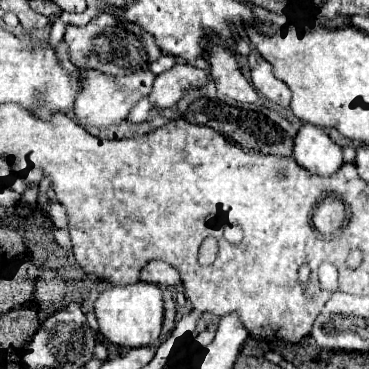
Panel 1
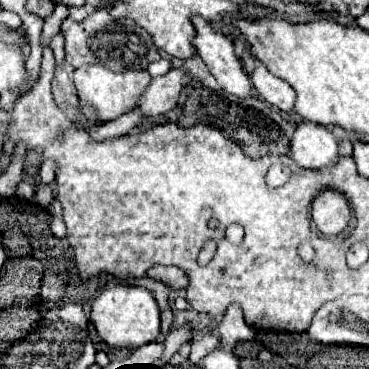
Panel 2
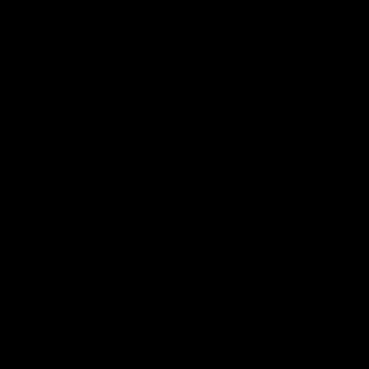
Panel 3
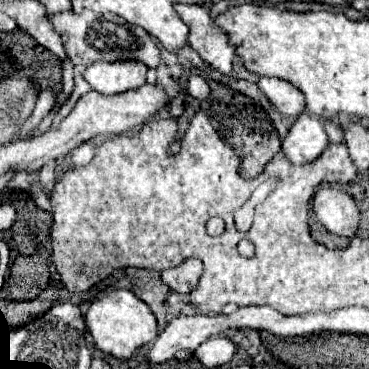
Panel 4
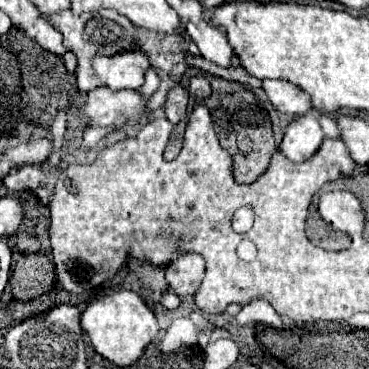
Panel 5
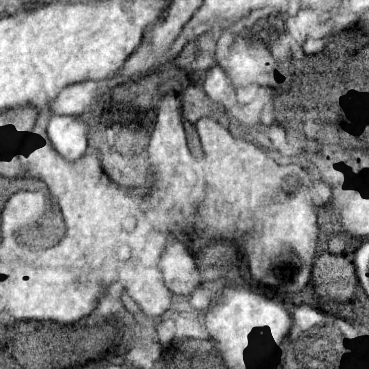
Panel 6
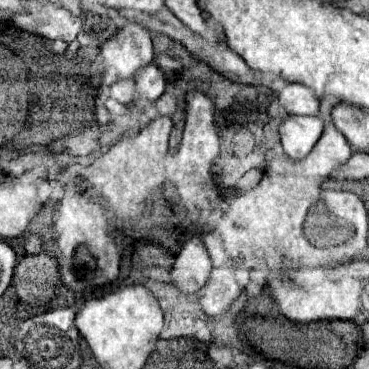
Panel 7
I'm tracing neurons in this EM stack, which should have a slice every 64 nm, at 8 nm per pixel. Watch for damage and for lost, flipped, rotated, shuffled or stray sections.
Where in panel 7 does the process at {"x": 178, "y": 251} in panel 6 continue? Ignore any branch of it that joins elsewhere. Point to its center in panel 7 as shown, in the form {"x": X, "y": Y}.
{"x": 194, "y": 266}

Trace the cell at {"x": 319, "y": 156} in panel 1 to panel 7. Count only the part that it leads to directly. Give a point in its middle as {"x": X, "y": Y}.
{"x": 298, "y": 134}

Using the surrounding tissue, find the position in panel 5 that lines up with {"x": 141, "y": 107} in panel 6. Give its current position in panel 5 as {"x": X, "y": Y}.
{"x": 227, "y": 107}

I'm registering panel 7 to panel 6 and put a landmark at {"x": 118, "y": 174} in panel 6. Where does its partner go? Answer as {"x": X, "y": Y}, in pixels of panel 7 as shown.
{"x": 250, "y": 174}

